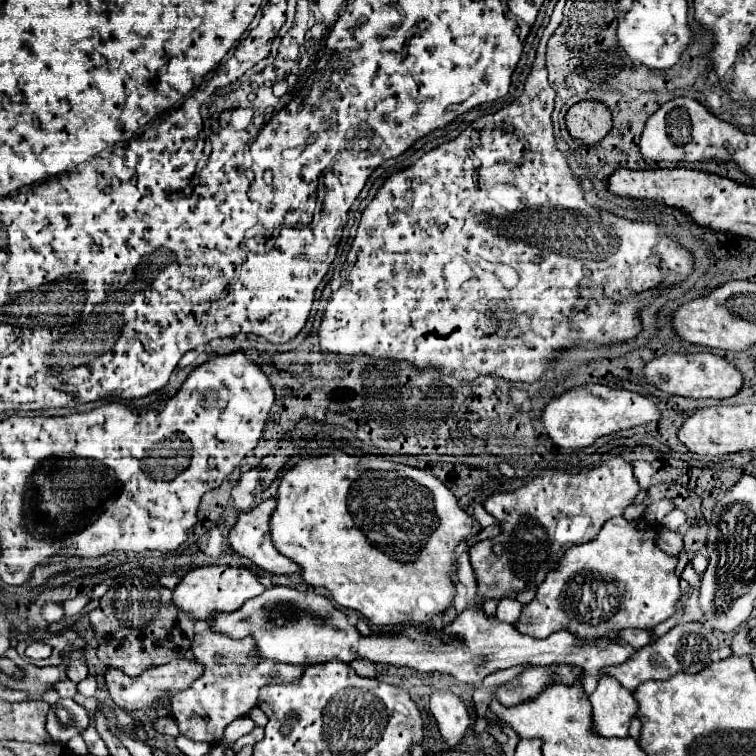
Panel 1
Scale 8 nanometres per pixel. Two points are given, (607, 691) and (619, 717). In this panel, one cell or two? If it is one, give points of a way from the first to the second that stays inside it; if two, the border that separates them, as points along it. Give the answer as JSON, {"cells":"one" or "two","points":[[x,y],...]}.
{"cells":"one","points":[[618,704]]}

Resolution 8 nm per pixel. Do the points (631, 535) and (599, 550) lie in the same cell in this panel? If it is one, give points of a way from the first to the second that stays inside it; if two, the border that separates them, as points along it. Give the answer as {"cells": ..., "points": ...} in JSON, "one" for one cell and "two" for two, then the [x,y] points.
{"cells":"one","points":[[615,539]]}

